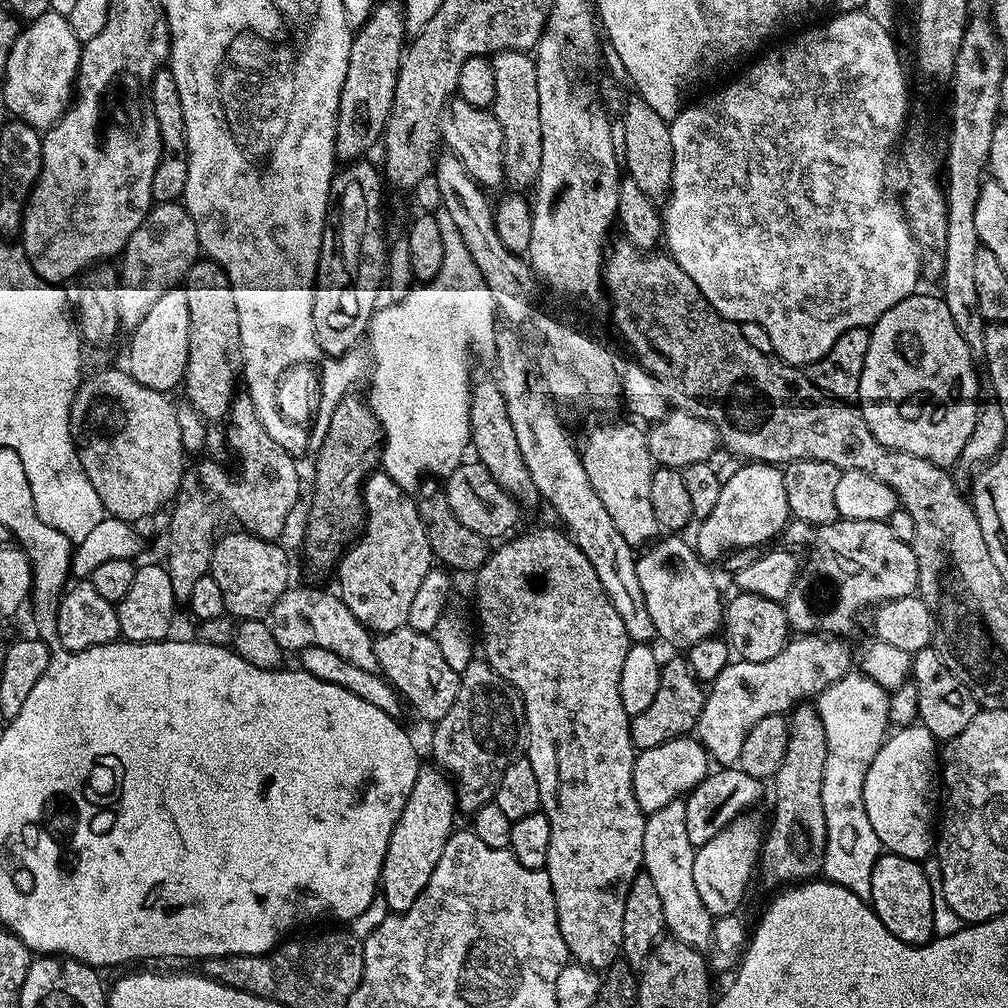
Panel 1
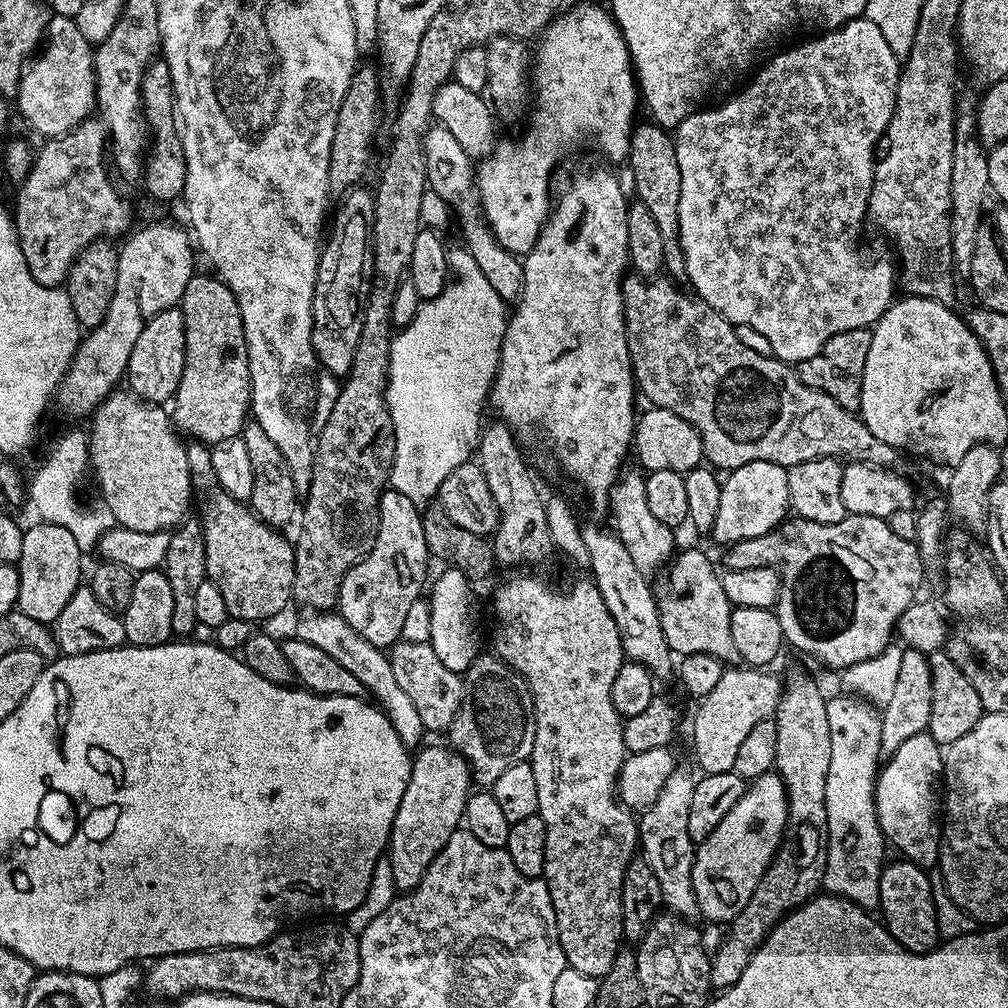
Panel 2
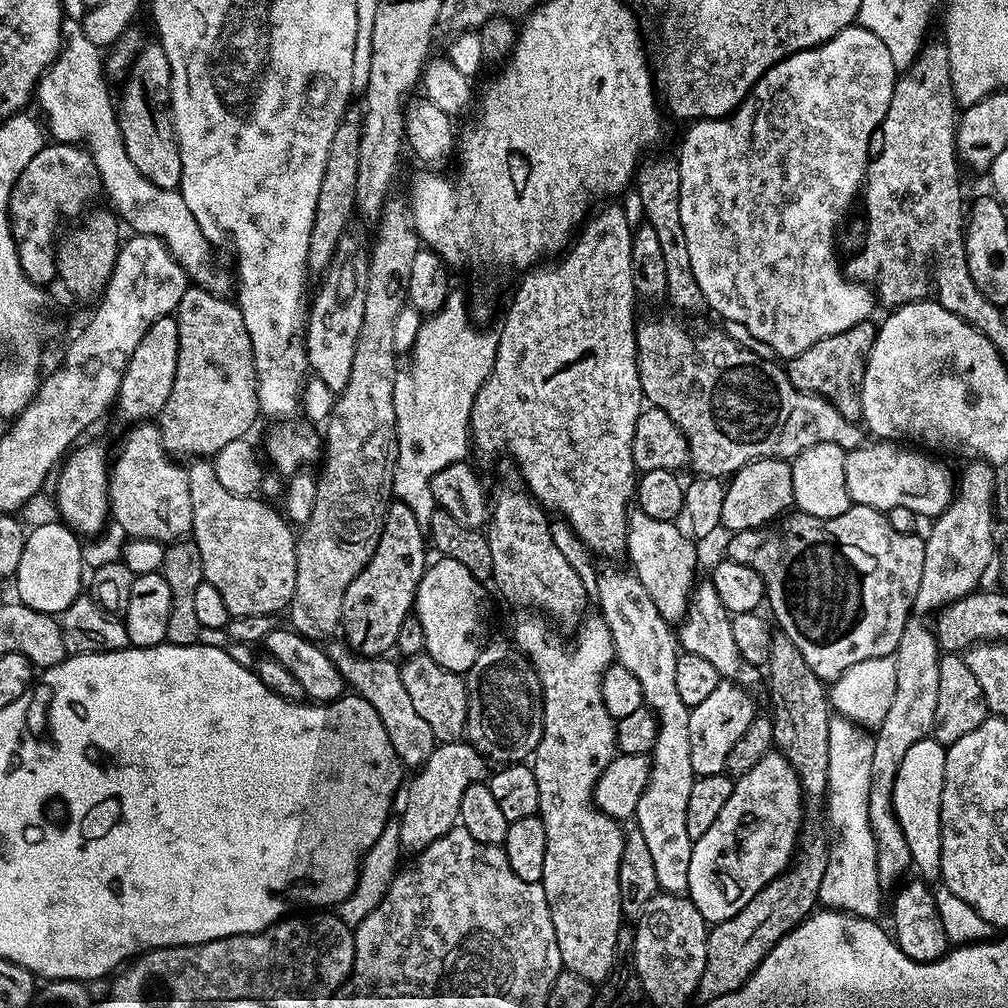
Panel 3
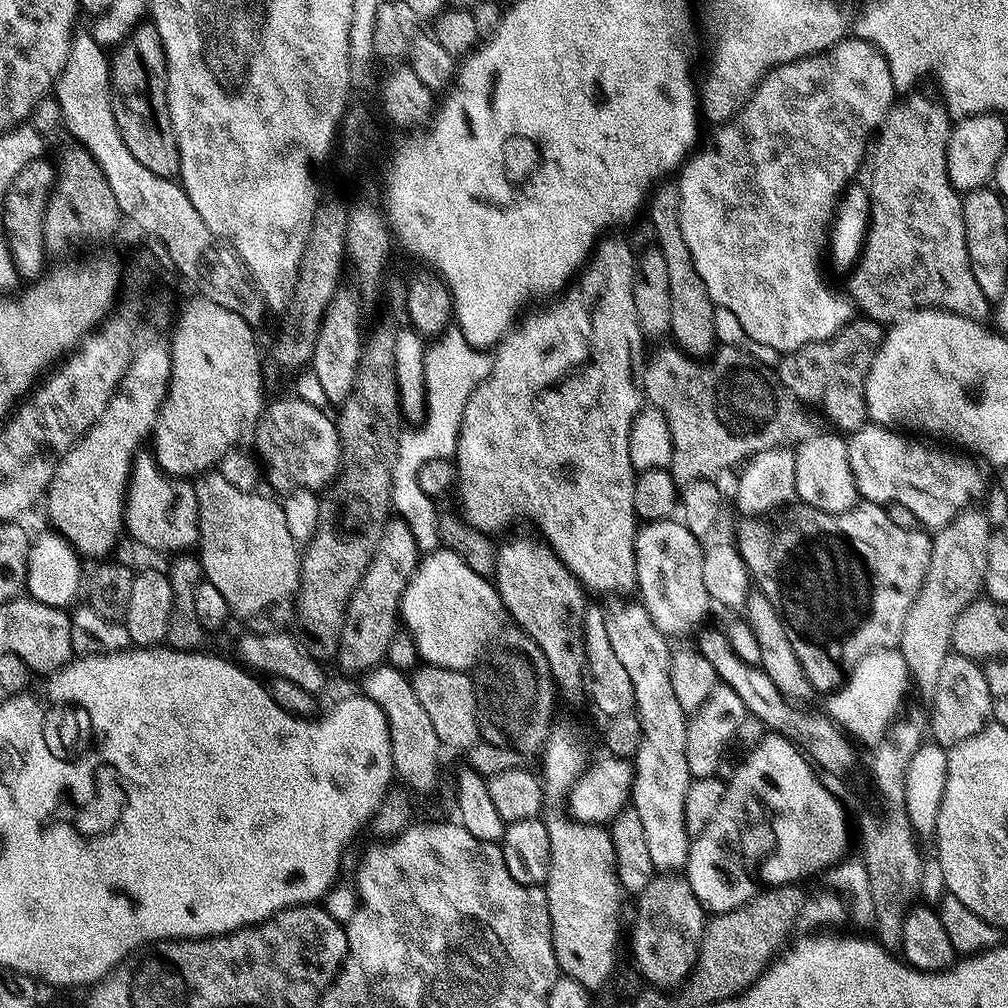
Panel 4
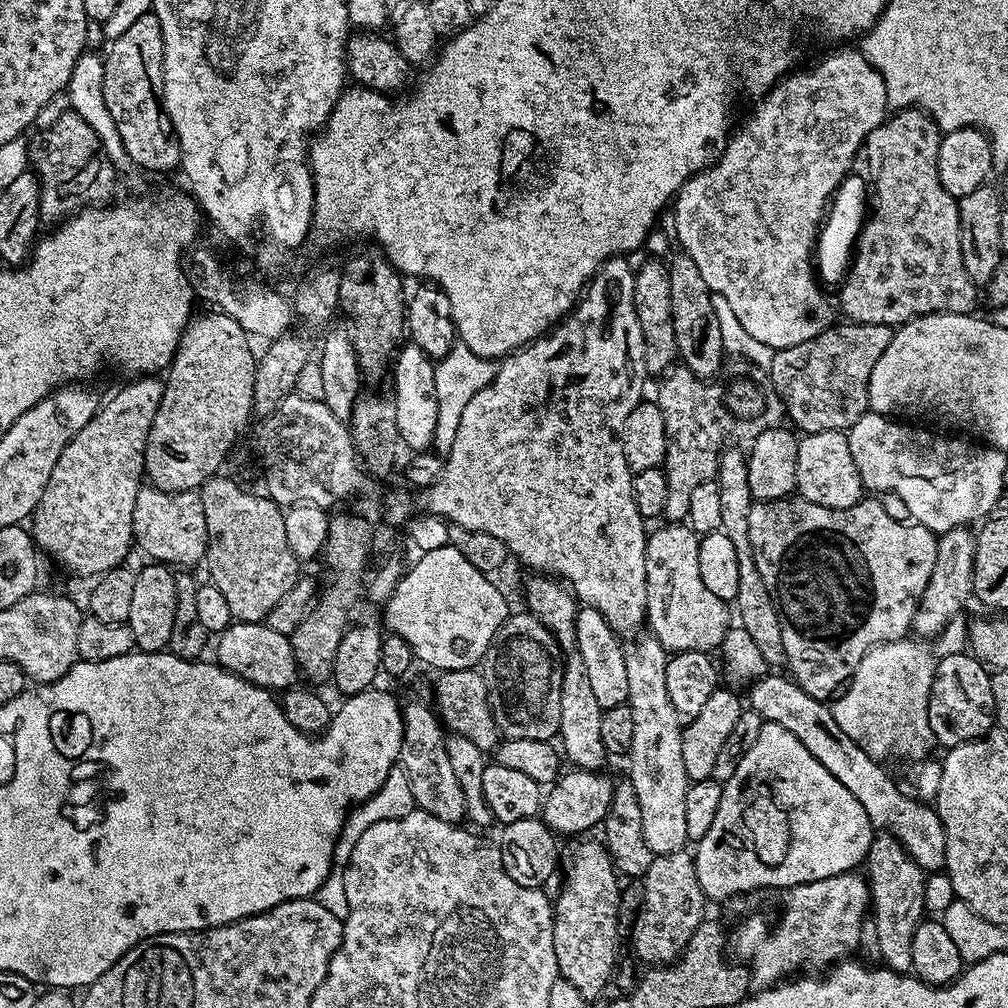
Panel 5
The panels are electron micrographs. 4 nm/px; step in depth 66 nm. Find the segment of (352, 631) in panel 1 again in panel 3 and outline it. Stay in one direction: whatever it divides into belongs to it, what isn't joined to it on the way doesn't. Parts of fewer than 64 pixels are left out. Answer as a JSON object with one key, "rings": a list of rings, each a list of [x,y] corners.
{"rings":[[[340,638],[333,639],[327,645],[326,651],[342,674],[345,685],[355,695],[370,702],[378,718],[382,718],[382,726],[386,734],[390,734],[390,746],[394,746],[394,754],[398,754],[401,765],[405,769],[415,770],[424,764],[426,758],[430,758],[430,754],[435,750],[438,741],[434,730],[430,730],[427,722],[418,715],[418,709],[414,707],[406,686],[402,686],[400,664],[384,656],[359,656]]]}

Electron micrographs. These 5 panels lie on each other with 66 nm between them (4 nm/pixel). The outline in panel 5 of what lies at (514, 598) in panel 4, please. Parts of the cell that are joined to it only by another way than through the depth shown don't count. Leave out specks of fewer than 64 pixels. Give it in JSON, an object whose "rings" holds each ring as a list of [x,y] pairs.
{"rings":[[[532,574],[524,584],[524,600],[527,611],[539,618],[551,632],[562,653],[562,686],[560,687],[560,701],[562,710],[560,711],[560,730],[558,733],[558,744],[562,749],[573,769],[582,772],[600,772],[603,764],[610,760],[606,746],[602,746],[602,710],[598,706],[598,701],[594,698],[590,678],[586,674],[586,662],[582,662],[582,654],[576,645],[576,621],[578,619],[578,601],[571,591],[559,579],[549,578],[544,574]]]}

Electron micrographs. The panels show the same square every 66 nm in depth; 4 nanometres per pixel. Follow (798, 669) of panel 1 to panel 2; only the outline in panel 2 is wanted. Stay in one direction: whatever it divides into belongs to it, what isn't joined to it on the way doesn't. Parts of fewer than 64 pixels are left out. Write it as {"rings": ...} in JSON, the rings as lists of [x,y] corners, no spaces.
{"rings":[[[751,666],[725,667],[714,690],[699,701],[696,717],[692,720],[692,752],[703,775],[726,774],[732,771],[734,757],[738,754],[746,734],[758,722],[775,717],[780,701],[781,677],[771,676],[771,671]]]}

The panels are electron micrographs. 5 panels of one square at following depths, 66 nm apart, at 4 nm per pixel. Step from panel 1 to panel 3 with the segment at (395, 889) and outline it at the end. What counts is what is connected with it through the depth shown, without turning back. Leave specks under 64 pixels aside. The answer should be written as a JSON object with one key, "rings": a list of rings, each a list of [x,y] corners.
{"rings":[[[440,742],[430,758],[415,769],[412,781],[407,781],[404,809],[398,812],[401,849],[419,854],[430,842],[442,838],[451,828],[457,827],[462,806],[462,794],[466,786],[487,781],[490,768],[484,755],[467,742]]]}

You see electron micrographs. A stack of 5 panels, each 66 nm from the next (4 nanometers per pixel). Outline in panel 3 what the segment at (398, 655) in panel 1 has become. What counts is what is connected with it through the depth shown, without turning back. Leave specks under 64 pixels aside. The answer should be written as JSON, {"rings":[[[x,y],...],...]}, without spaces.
{"rings":[[[428,655],[410,656],[400,664],[402,686],[406,686],[414,707],[418,709],[418,715],[427,722],[430,730],[434,730],[437,741],[459,741],[464,736],[468,709],[464,676],[461,673],[451,672],[446,665],[439,664],[434,657]]]}

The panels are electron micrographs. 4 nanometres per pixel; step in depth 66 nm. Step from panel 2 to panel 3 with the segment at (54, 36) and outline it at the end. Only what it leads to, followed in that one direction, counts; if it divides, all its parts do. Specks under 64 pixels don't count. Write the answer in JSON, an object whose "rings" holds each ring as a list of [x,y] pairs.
{"rings":[[[65,19],[60,39],[64,45],[60,53],[56,56],[56,61],[44,71],[44,77],[40,79],[34,93],[35,103],[40,103],[40,108],[44,111],[43,119],[46,121],[47,131],[53,141],[61,144],[83,145],[92,156],[94,166],[100,175],[100,186],[105,197],[112,199],[111,207],[117,217],[125,225],[132,227],[133,233],[141,236],[156,236],[170,250],[174,259],[182,266],[182,270],[187,274],[189,281],[195,287],[210,290],[210,294],[215,296],[228,296],[231,288],[234,288],[234,272],[222,257],[216,253],[216,248],[211,244],[209,233],[198,226],[194,214],[190,214],[190,206],[186,206],[186,198],[175,188],[163,188],[154,186],[142,174],[138,174],[134,162],[130,162],[130,154],[126,154],[126,146],[122,142],[120,124],[116,121],[117,105],[114,103],[114,96],[108,93],[109,77],[106,75],[106,60],[102,55],[102,50],[90,42],[84,33],[84,25],[78,20]]]}

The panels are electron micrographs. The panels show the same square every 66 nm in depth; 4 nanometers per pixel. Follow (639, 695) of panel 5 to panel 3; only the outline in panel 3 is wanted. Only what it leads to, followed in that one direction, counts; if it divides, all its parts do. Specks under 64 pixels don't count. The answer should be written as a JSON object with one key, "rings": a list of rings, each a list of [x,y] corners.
{"rings":[[[608,568],[596,580],[596,588],[594,584],[594,596],[600,599],[600,608],[598,608],[599,615],[604,617],[606,626],[610,626],[610,634],[612,635],[612,645],[616,651],[615,659],[622,665],[626,666],[626,670],[630,670],[634,674],[634,678],[638,678],[638,682],[642,685],[642,694],[644,695],[644,702],[647,707],[652,709],[652,713],[656,715],[656,720],[660,725],[658,726],[658,734],[656,741],[650,753],[650,763],[652,769],[648,775],[648,785],[642,794],[642,798],[638,798],[638,810],[634,817],[635,827],[642,830],[642,838],[646,838],[646,846],[650,850],[650,855],[654,858],[654,870],[658,874],[658,882],[661,889],[665,893],[687,893],[688,879],[690,878],[690,854],[692,853],[693,841],[690,834],[686,834],[686,806],[690,802],[690,786],[694,786],[696,781],[696,771],[694,766],[690,766],[690,709],[686,706],[686,702],[682,702],[681,696],[678,694],[678,674],[674,671],[676,665],[676,658],[678,655],[678,636],[674,631],[673,625],[666,618],[662,618],[662,614],[658,614],[658,606],[654,606],[654,598],[650,598],[650,594],[646,594],[646,586],[642,586],[642,582],[636,573],[631,570],[623,572],[620,568]]]}

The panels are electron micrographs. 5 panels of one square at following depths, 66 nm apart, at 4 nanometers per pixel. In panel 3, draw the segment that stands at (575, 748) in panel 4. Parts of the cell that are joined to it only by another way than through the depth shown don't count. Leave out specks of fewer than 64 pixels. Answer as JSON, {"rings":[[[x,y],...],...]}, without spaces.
{"rings":[[[524,610],[519,613],[521,616],[512,624],[511,643],[519,652],[527,656],[529,662],[534,666],[534,670],[540,679],[542,686],[542,706],[544,707],[544,725],[542,726],[542,738],[538,742],[534,755],[530,760],[530,767],[534,778],[538,782],[538,802],[540,811],[538,813],[541,822],[546,826],[546,863],[542,865],[542,878],[539,884],[544,887],[546,902],[552,911],[552,921],[554,922],[554,934],[558,938],[558,950],[562,954],[564,968],[569,972],[578,974],[578,978],[586,978],[593,982],[608,979],[612,974],[612,969],[616,967],[616,943],[618,942],[618,930],[622,923],[620,914],[620,899],[618,898],[618,862],[622,862],[622,850],[624,849],[624,833],[621,821],[610,818],[605,812],[596,807],[592,792],[596,788],[598,778],[606,770],[606,766],[617,755],[616,750],[616,721],[606,710],[602,702],[602,678],[604,672],[614,662],[616,651],[612,645],[612,635],[610,626],[606,626],[604,617],[599,614],[585,615],[584,623],[576,629],[571,637],[572,644],[567,644],[561,633],[543,615],[537,614],[532,610]]]}

